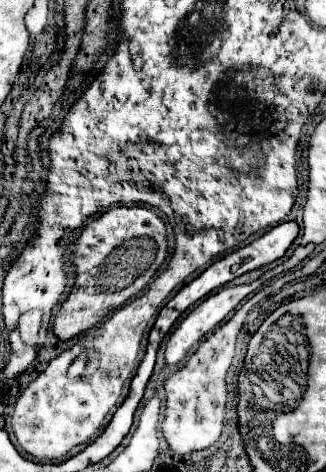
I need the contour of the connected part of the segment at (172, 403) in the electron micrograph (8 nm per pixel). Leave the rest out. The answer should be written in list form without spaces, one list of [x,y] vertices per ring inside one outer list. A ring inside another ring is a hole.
[[[255,294],[251,299],[239,309],[231,320],[227,320],[215,334],[211,334],[199,348],[197,352],[187,360],[187,364],[167,376],[165,380],[165,420],[163,420],[163,436],[169,442],[169,448],[177,454],[191,454],[197,450],[205,450],[211,444],[215,444],[221,436],[223,422],[225,422],[225,410],[227,410],[227,382],[225,376],[233,364],[235,356],[235,344],[239,330],[248,313],[261,300]]]

